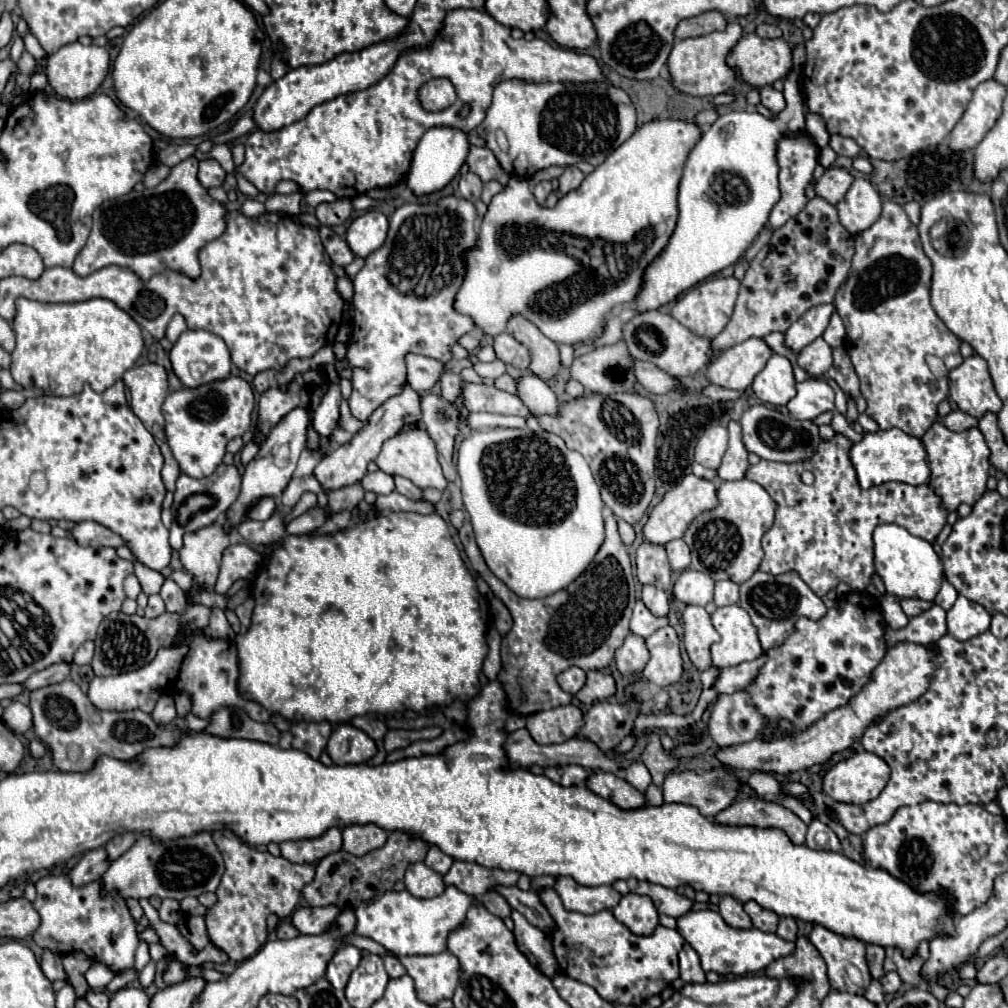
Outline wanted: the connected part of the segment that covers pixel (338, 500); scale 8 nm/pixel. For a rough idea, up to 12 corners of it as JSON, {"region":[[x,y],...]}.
{"region":[[361,483],[329,491],[329,511],[351,511],[363,499]]}

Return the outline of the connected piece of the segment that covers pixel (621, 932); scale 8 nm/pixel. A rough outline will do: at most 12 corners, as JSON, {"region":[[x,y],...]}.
{"region":[[607,909],[567,911],[557,925],[561,973],[601,999],[639,1007],[679,977],[685,941],[657,925],[635,935]]}

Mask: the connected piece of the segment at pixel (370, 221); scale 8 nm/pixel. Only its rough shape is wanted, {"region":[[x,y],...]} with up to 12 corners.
{"region":[[367,211],[351,221],[345,241],[365,259],[385,243],[389,221]]}

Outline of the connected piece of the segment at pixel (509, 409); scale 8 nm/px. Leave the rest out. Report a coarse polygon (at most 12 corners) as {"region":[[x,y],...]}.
{"region":[[461,383],[467,411],[527,415],[513,393],[495,385]]}

